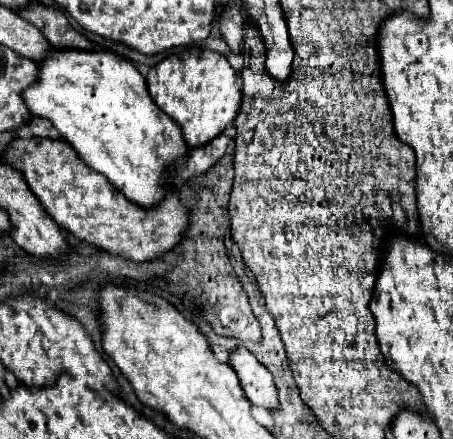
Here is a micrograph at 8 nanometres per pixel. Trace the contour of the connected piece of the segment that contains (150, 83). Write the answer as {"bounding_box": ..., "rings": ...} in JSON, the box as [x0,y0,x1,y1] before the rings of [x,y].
{"bounding_box":[147,46,241,148],"rings":[[[193,46],[179,54],[171,54],[155,64],[147,74],[147,88],[155,104],[179,124],[183,140],[193,148],[195,144],[207,144],[211,136],[219,136],[229,122],[235,120],[241,92],[237,88],[237,74],[219,52]]]}

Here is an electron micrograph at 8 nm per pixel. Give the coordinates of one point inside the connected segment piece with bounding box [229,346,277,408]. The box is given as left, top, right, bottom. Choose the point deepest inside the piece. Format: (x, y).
(256, 382)

